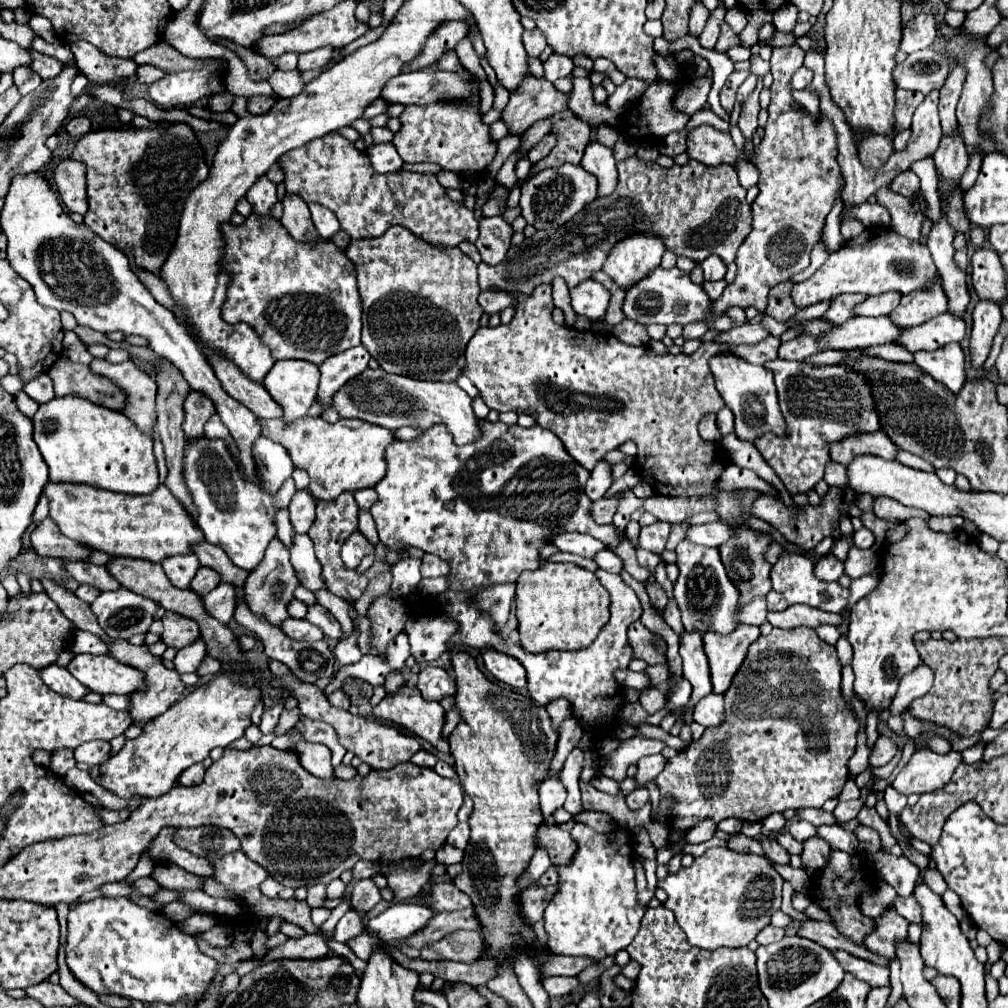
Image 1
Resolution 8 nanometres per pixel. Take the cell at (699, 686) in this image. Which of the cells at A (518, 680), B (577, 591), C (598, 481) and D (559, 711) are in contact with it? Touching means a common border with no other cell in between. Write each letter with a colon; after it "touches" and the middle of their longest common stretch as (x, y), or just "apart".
A: apart
B: apart
C: apart
D: apart

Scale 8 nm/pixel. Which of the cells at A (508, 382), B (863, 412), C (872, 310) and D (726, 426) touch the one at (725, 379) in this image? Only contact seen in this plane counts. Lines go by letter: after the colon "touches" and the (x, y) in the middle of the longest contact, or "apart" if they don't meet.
A: touches (712, 371)
B: touches (778, 408)
C: apart
D: touches (733, 416)

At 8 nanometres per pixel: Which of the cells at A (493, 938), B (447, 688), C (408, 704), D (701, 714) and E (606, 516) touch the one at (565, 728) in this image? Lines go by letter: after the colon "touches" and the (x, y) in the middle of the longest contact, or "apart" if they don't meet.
A: touches (555, 752)
B: apart
C: apart
D: apart
E: apart

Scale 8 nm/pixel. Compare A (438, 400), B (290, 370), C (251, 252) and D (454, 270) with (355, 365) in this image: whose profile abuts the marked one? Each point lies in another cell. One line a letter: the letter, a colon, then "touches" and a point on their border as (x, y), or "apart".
A: touches (344, 385)
B: touches (318, 383)
C: touches (338, 352)
D: touches (366, 350)

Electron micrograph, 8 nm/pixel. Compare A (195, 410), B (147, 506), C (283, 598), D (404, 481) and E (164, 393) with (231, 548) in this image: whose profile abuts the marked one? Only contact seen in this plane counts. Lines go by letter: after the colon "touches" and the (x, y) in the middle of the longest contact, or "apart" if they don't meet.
A: touches (195, 440)
B: touches (201, 529)
C: touches (264, 555)
D: apart
E: touches (187, 483)

